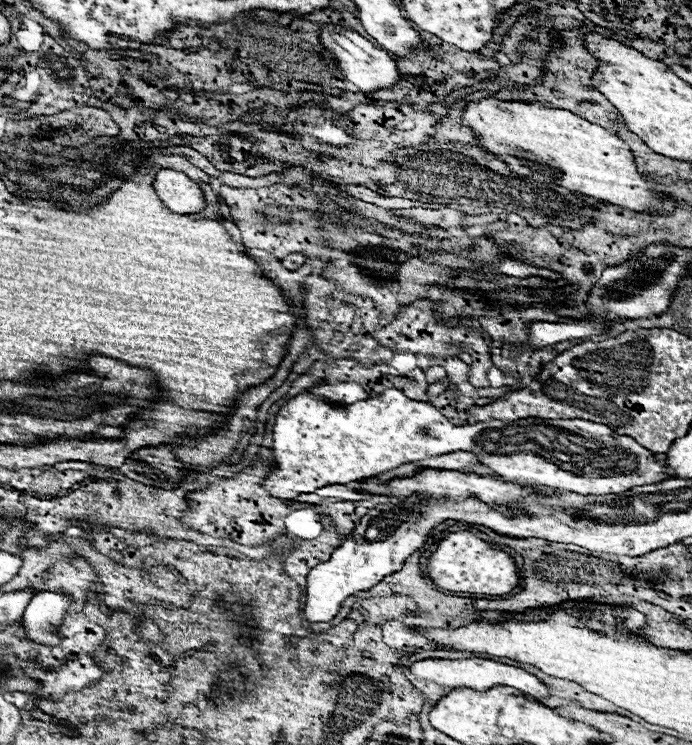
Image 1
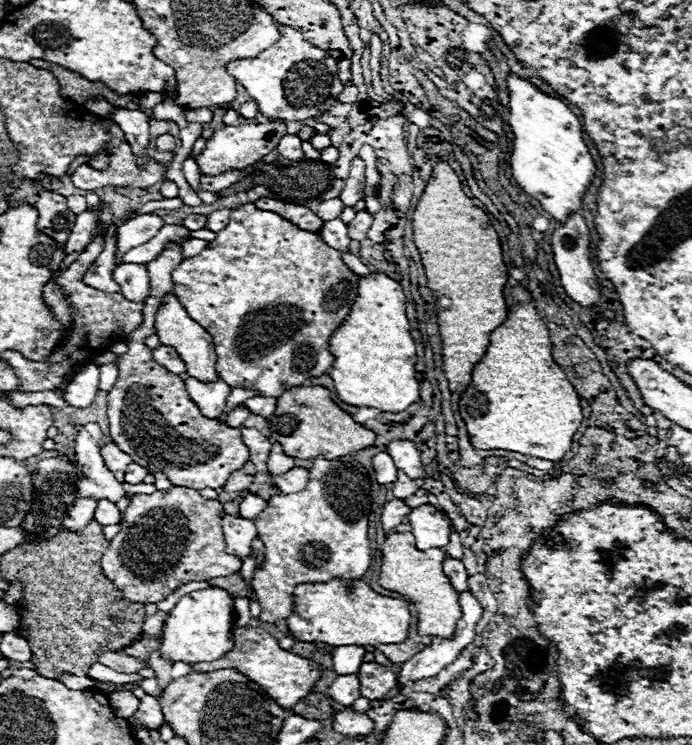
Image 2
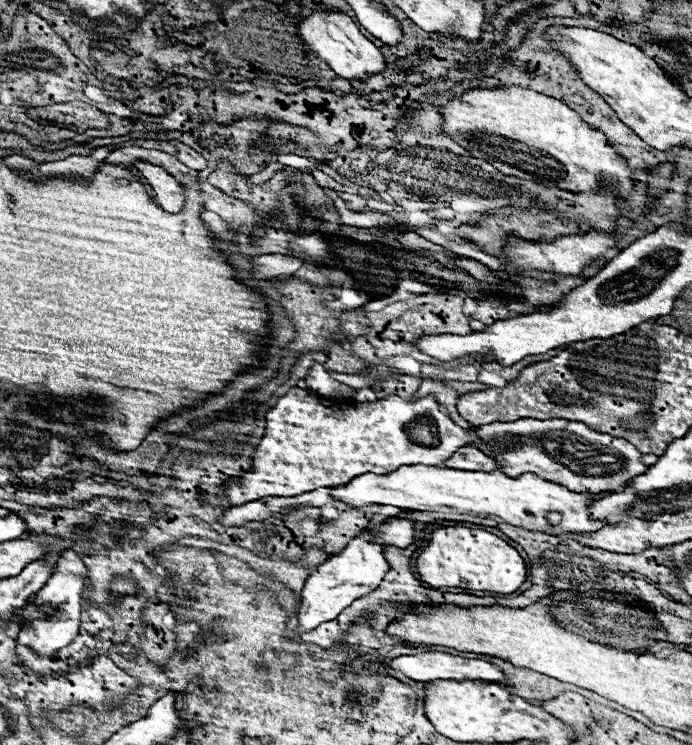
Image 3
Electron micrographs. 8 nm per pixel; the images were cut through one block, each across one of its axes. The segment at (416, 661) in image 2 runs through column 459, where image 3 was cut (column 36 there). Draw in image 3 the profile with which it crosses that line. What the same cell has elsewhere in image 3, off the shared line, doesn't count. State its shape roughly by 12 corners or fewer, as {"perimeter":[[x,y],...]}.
{"perimeter":[[64,550],[40,602],[58,612],[30,622],[18,642],[46,658],[80,630],[88,568]]}

